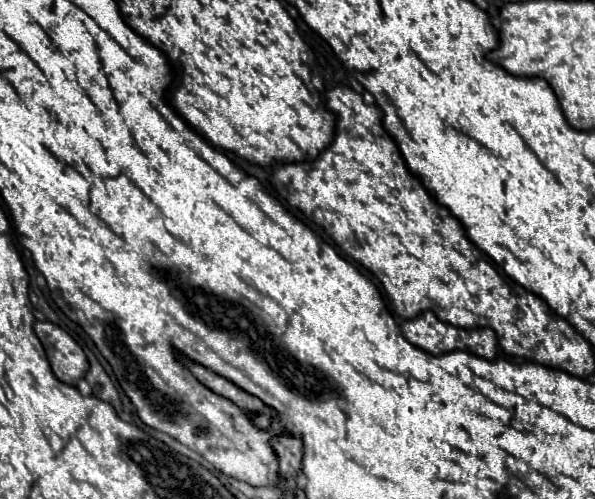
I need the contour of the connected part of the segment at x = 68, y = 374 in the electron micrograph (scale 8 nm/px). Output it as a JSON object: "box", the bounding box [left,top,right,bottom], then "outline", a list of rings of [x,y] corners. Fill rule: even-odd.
{"box":[34,321,88,385],"outline":[[[50,321],[36,323],[34,331],[46,349],[54,375],[66,385],[76,385],[88,371],[82,347],[64,329]]]}

